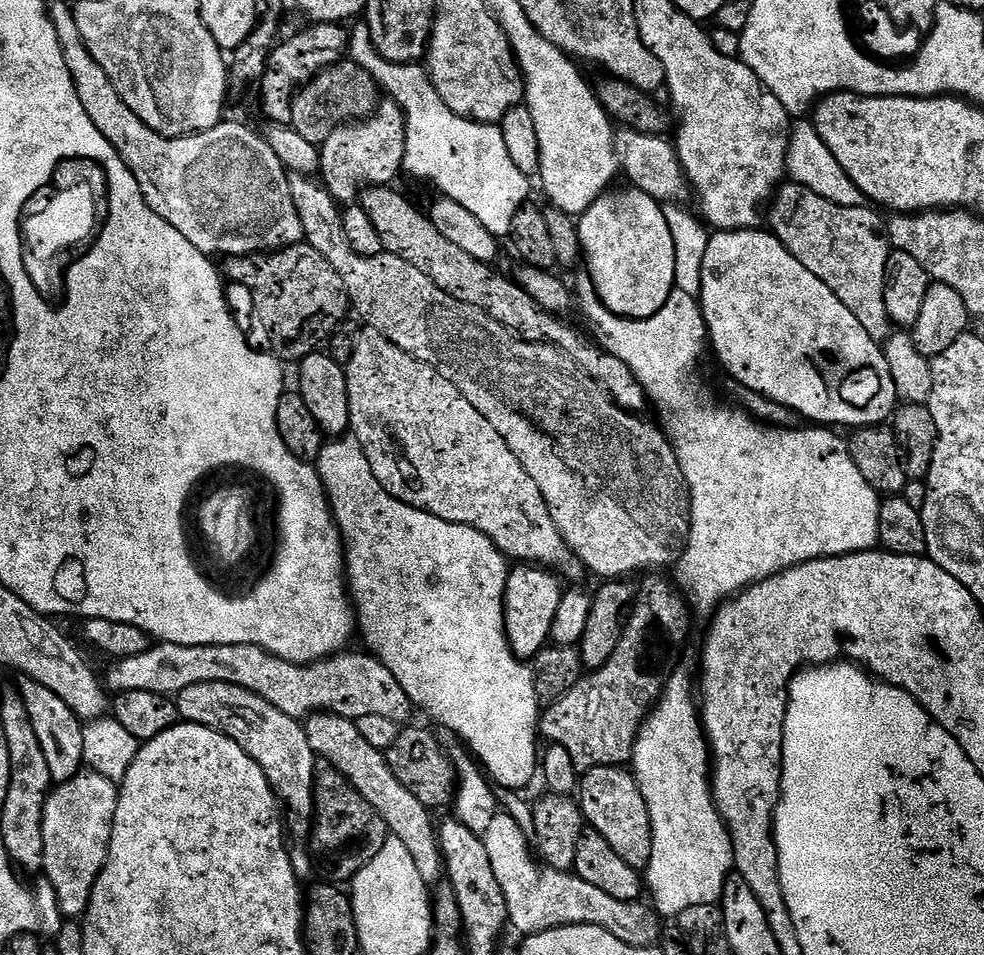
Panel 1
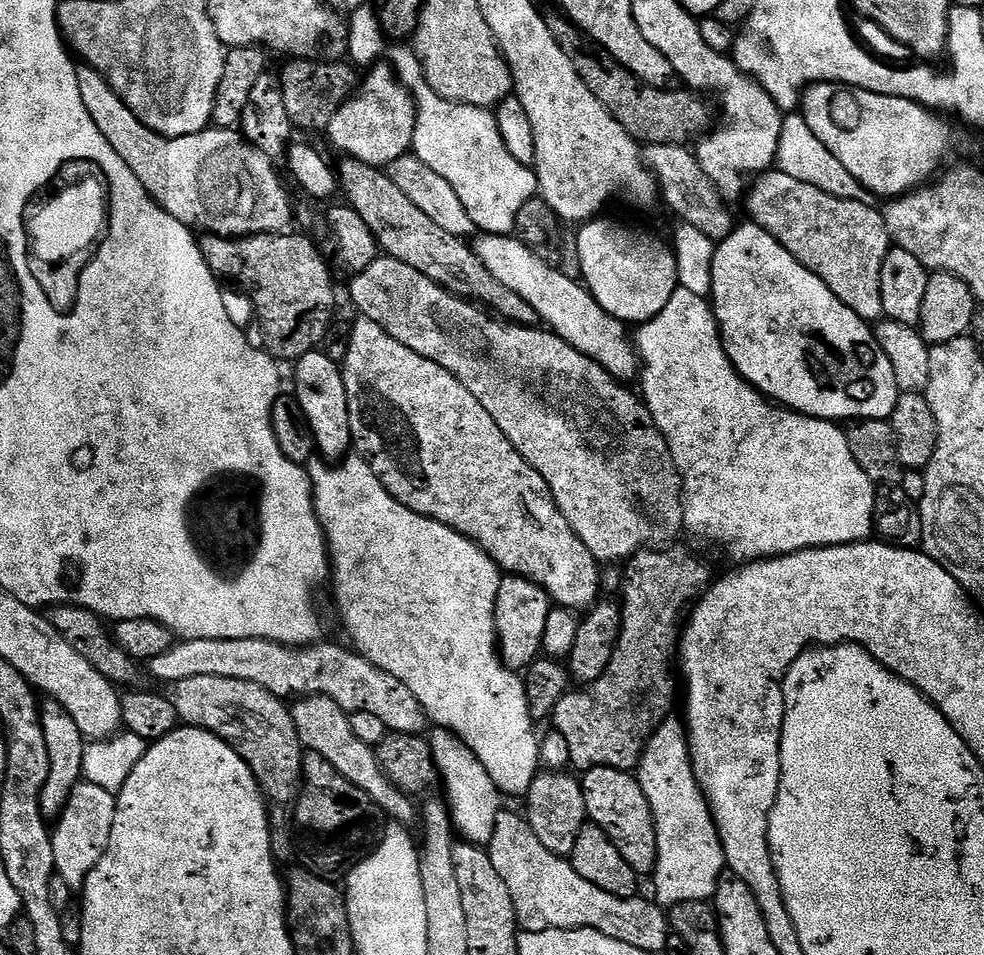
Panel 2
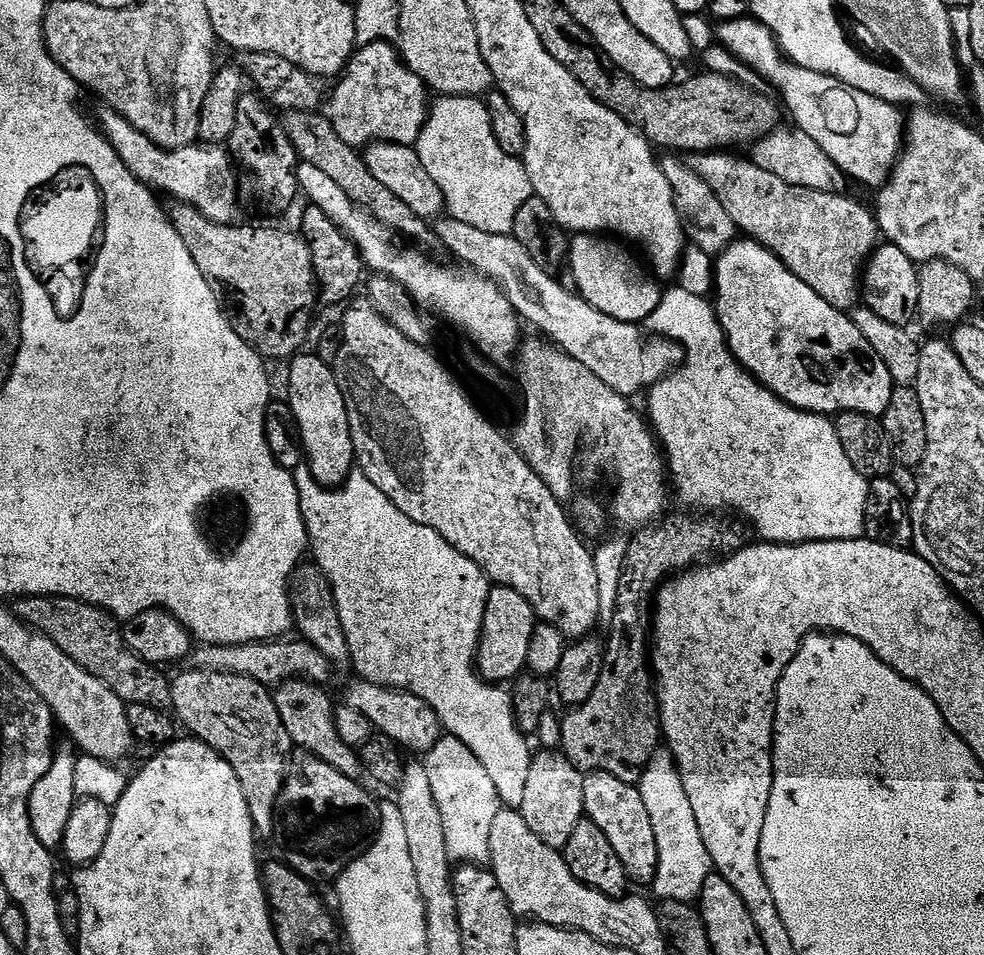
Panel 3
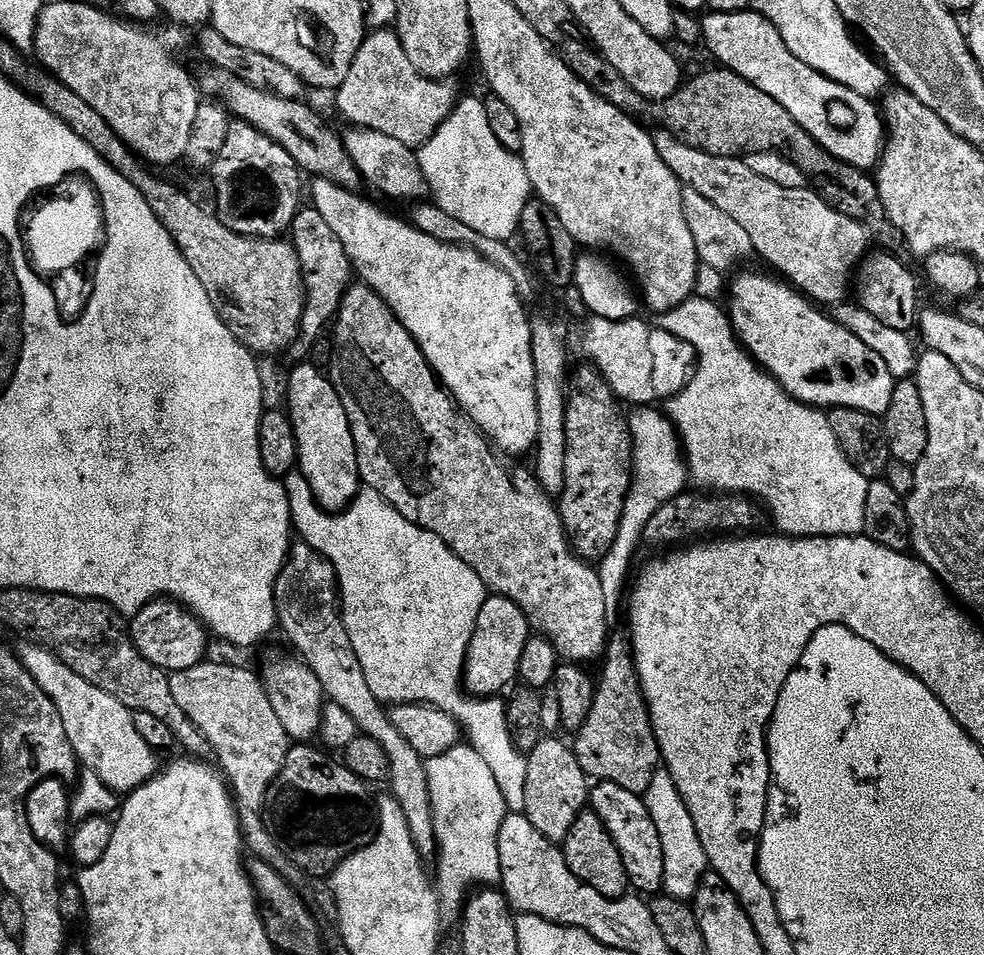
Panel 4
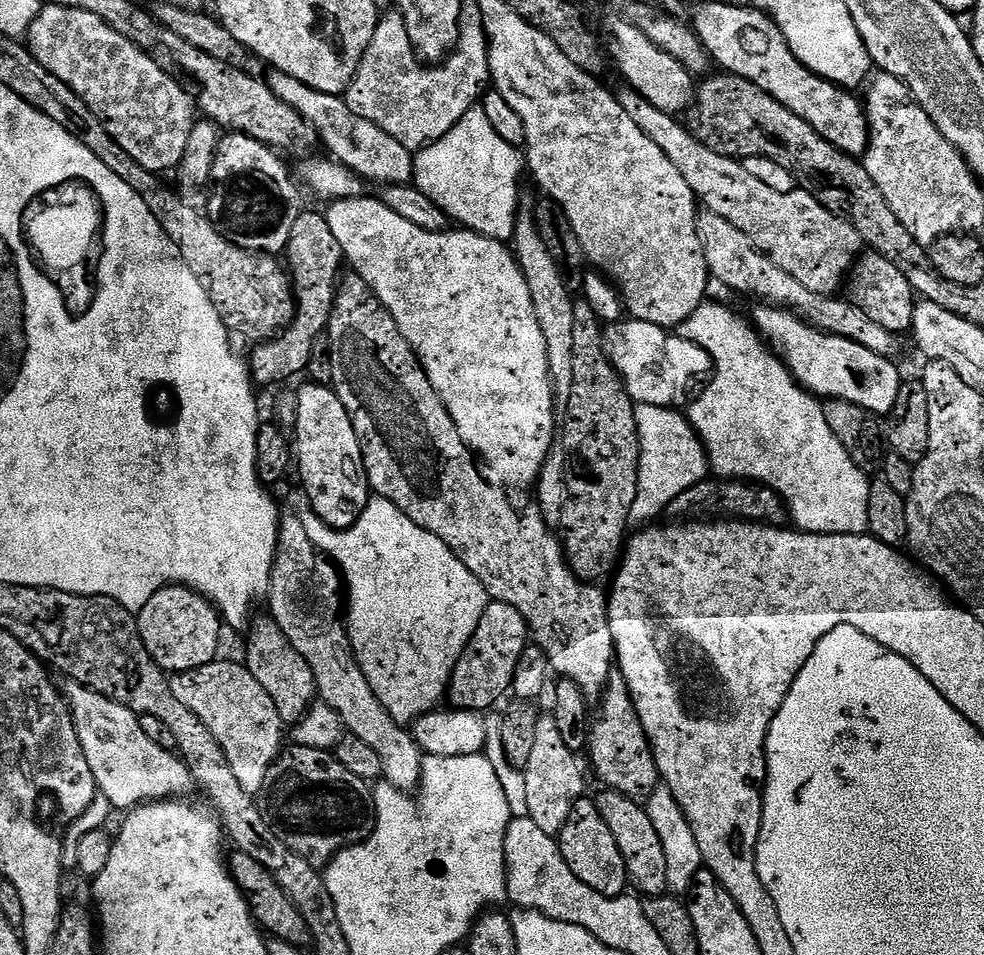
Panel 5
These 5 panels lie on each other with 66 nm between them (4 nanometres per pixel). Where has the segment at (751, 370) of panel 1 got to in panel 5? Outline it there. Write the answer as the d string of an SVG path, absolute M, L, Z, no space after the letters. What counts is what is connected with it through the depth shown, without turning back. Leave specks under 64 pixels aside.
M765 302L756 306L750 315L751 323L805 390L817 398L854 402L881 418L894 410L902 375L889 357L874 354L874 350L866 350L866 346L858 346L858 342L818 330L786 308Z

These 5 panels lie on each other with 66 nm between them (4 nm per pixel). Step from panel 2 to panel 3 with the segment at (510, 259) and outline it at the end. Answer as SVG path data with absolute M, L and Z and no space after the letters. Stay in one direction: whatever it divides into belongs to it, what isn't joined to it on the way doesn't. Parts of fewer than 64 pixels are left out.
M440 218L434 224L434 236L440 239L440 244L448 252L453 252L457 256L461 265L467 266L471 271L485 276L487 280L494 283L506 294L510 308L516 312L521 312L534 327L537 333L543 334L551 343L555 344L560 351L565 352L570 358L582 362L586 370L598 374L610 390L617 392L619 396L635 398L636 395L647 393L659 380L664 379L673 370L680 367L684 358L684 349L673 344L671 340L663 338L649 338L635 324L618 322L610 318L610 314L602 314L602 310L594 310L579 294L567 293L562 290L559 279L553 273L542 270L530 254L526 254L524 247L518 243L516 237L505 234L500 230L489 230L487 228L475 228L470 226L467 219L444 220Z

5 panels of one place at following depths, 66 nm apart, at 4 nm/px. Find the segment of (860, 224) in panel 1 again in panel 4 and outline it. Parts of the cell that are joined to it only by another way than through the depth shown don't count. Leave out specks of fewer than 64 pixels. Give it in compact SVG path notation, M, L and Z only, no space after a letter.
M667 130L655 133L654 139L662 162L670 166L670 170L681 184L685 188L693 188L703 197L714 202L714 205L718 206L723 213L730 214L730 217L750 234L755 255L759 258L761 256L769 264L767 265L769 269L777 268L772 270L779 273L787 283L803 292L817 305L835 306L849 299L850 289L854 284L854 273L869 251L868 243L870 244L867 230L857 220L832 207L819 191L811 187L786 190L786 186L778 186L767 178L761 178L759 174L754 174L754 170L750 170L750 166L743 159L722 158L714 154L706 154L702 150L694 150L694 146L682 142L675 134Z

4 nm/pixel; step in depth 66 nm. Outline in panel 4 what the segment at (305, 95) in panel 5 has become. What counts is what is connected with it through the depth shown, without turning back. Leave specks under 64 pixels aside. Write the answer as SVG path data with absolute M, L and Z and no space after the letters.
M355 126L347 130L349 132L345 131L342 136L346 154L350 154L365 185L377 188L382 195L389 196L392 200L408 200L407 202L419 201L423 197L420 195L428 192L428 183L422 174L419 155L413 149L398 142L398 138L390 138L390 134L382 134L378 130Z

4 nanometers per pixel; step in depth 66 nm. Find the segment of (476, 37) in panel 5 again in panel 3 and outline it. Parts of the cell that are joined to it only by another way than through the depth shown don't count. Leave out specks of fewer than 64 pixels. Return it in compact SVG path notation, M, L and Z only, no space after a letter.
M391 43L357 47L338 83L327 97L326 115L342 142L357 150L377 142L415 145L430 111L430 92L404 64Z

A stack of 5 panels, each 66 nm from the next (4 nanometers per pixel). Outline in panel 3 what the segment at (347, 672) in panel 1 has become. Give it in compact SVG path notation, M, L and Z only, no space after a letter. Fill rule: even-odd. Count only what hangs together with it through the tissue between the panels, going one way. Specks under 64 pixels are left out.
M277 638L271 642L254 644L200 644L191 653L191 667L198 672L245 676L265 686L279 686L286 680L307 680L321 686L327 685L327 680L334 673L333 665L307 640L288 639ZM363 678L357 680L357 684L348 692L347 707L360 711L379 735L390 738L401 749L409 748L410 751L419 754L428 753L440 741L442 737L440 720L424 700L419 700L414 694L404 692L401 688L369 684Z

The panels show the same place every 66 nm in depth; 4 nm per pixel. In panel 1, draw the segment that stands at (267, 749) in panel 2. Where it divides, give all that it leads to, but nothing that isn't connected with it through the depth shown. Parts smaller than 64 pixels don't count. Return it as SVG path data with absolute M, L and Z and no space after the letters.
M198 682L198 686L186 686L186 690L176 693L174 699L180 711L181 721L213 728L238 742L238 746L242 746L242 750L246 750L246 754L250 754L250 758L254 758L254 762L262 766L273 792L276 793L277 801L287 811L289 808L292 812L304 812L313 807L312 790L316 787L318 758L310 750L310 742L306 738L301 721L282 714L282 710L274 710L274 706L266 702L266 698L258 698L258 694L242 686L234 686L230 682Z

